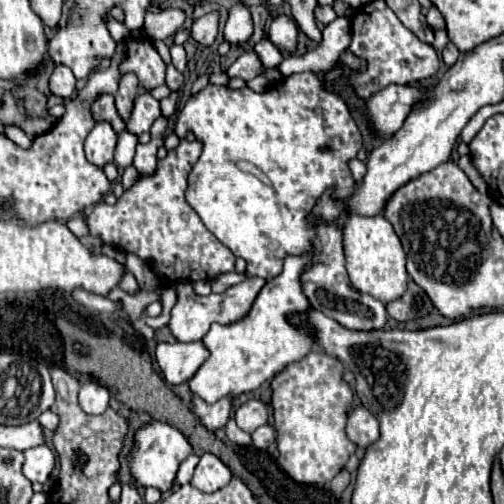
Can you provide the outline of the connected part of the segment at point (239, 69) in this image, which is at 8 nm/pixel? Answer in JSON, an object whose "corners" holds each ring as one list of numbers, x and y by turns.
{"corners":[[246,50,238,56,238,60,226,70,230,78,242,78,242,80,252,80,254,76,264,74,264,66,254,50]]}

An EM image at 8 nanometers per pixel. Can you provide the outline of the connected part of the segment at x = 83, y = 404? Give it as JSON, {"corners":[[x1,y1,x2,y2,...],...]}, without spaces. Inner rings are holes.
{"corners":[[86,382,80,386,78,400,80,400,80,408,86,414,102,414,108,408,110,392,100,382]]}

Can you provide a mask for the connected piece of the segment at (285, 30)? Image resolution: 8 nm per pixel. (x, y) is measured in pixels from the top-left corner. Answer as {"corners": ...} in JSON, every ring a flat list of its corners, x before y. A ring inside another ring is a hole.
{"corners":[[278,16,272,20,272,26,270,26,270,42,274,46,278,46,280,50,288,50,288,52,294,52,296,44,298,44,298,34,296,34,296,24,292,18,288,16]]}

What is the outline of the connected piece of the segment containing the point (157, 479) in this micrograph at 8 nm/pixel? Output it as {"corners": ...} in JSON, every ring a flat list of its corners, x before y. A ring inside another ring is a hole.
{"corners":[[148,420,144,426,134,430,134,446,130,448,126,460,130,462,130,474,136,486,152,486,160,492,170,492,174,488,174,476,178,472,178,464,192,454,192,446,188,440,170,424,160,420]]}

